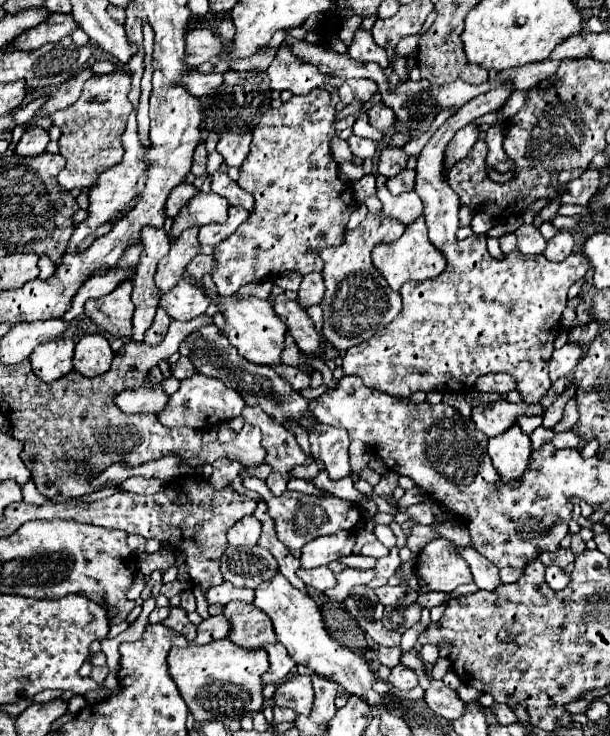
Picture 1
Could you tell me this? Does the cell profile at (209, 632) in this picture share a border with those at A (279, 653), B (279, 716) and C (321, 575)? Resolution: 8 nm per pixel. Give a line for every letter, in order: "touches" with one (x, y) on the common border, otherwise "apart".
A: apart
B: apart
C: apart

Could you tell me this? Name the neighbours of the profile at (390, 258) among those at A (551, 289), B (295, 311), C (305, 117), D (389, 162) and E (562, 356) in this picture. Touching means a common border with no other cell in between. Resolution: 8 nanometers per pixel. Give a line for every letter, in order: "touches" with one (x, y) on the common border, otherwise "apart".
A: touches (435, 248)
B: apart
C: apart
D: apart
E: apart

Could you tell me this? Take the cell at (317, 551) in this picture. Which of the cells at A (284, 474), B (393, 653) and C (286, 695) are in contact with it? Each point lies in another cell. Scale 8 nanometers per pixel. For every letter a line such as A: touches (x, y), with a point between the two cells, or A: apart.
A: apart
B: apart
C: apart

